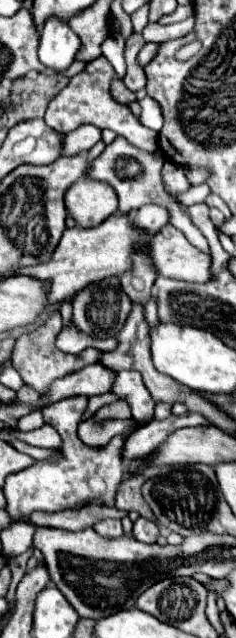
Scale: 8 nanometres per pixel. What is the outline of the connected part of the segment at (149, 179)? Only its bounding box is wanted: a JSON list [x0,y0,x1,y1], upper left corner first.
[88,138,210,252]

